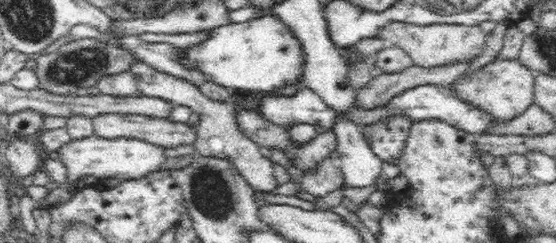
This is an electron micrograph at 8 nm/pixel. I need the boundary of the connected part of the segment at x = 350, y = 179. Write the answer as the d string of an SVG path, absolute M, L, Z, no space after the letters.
M339 121L336 131L340 137L340 169L344 174L344 183L353 189L371 189L377 185L377 179L383 176L382 160L374 153L369 143L365 143L360 127L348 121Z

